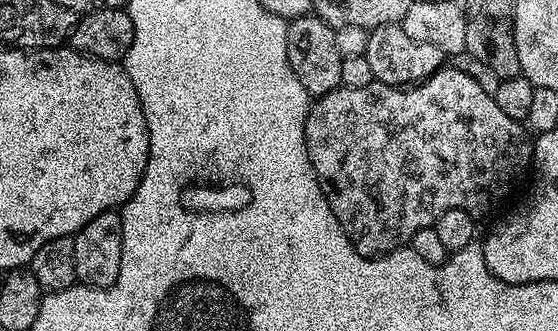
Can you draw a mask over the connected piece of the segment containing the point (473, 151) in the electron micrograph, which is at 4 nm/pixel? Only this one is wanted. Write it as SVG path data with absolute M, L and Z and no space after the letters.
M450 65L444 66L418 85L411 85L406 89L374 82L364 87L341 85L335 91L318 96L312 102L311 112L308 113L305 121L305 145L309 153L309 161L317 173L317 181L337 221L347 230L352 240L372 256L386 255L389 251L410 244L411 238L418 230L434 227L436 219L441 217L441 213L449 213L449 209L461 209L476 217L482 217L494 203L501 202L510 193L511 186L522 177L523 170L526 167L528 170L533 163L533 139L528 128L520 120L508 117L498 107L494 95L485 93L485 89L481 89L481 85L477 85L477 81L469 77L469 73L461 73Z

